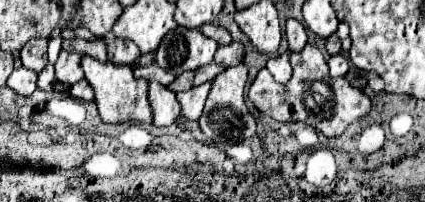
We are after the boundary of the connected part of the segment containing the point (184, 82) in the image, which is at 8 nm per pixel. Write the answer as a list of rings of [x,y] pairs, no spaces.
[[[183,72],[181,76],[177,76],[173,80],[173,84],[169,84],[169,88],[173,88],[173,92],[183,92],[189,90],[193,86],[193,72]]]

